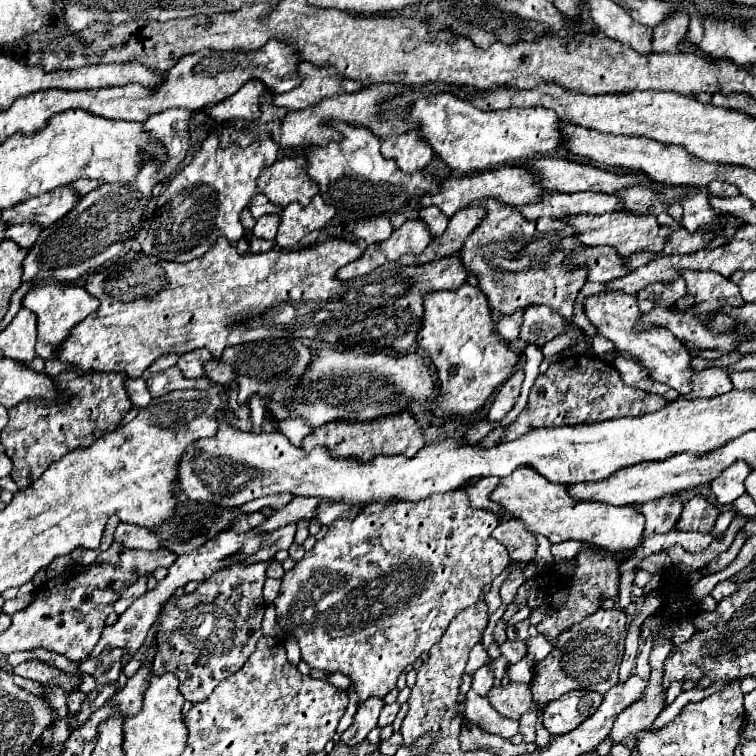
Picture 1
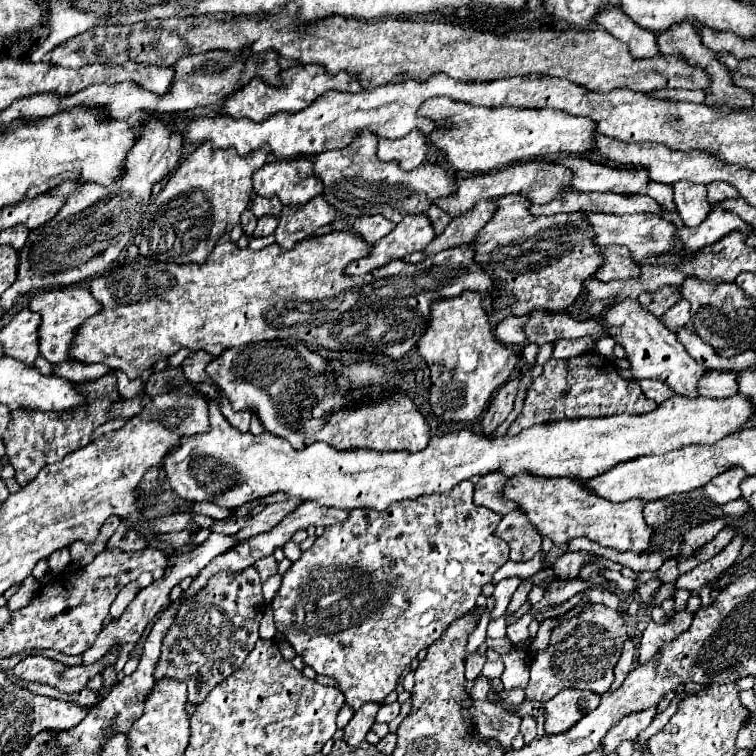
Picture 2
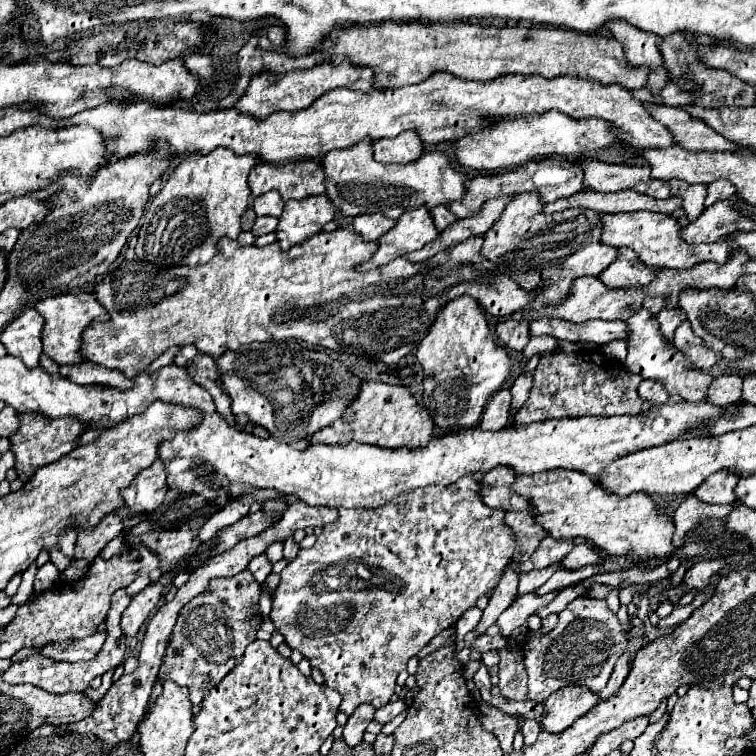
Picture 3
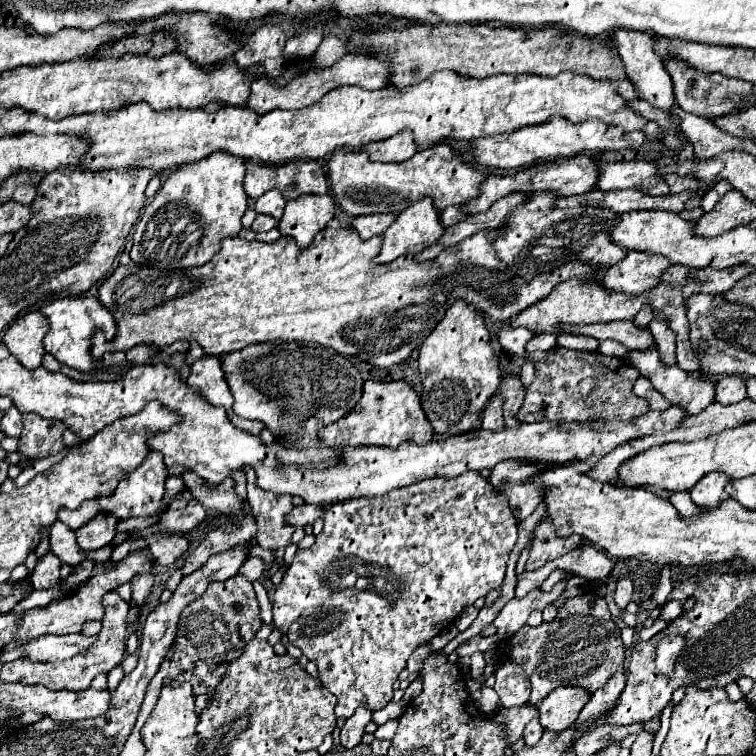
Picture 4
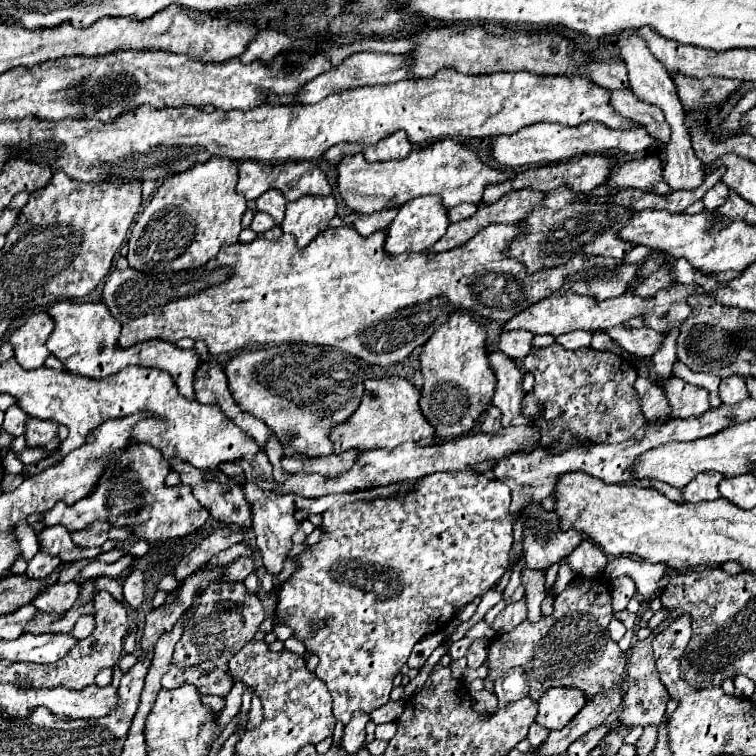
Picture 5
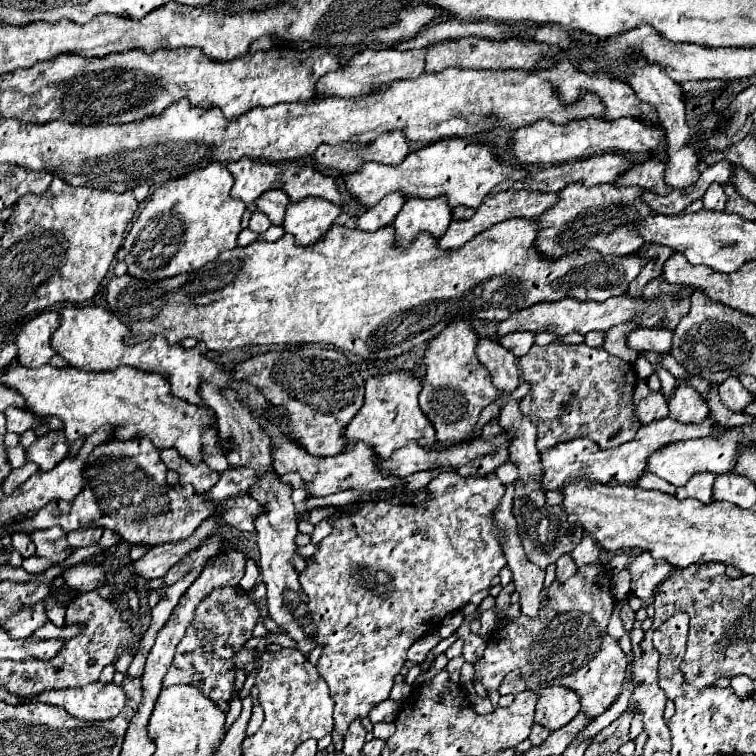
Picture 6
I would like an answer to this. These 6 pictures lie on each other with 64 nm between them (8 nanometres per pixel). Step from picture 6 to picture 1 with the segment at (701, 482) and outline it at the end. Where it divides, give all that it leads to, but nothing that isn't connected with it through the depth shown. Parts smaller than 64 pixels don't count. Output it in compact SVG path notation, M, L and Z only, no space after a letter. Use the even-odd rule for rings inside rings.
M736 462L730 468L726 468L716 480L710 482L710 490L716 496L720 504L732 504L738 496L744 494L744 480L750 474L748 464Z

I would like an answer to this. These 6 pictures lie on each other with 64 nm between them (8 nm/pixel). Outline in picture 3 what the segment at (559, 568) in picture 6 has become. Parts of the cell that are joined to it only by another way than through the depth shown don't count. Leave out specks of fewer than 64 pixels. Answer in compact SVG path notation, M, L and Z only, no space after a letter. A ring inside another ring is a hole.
M554 590L550 594L544 594L544 596L538 596L536 592L530 592L530 594L524 594L520 598L516 598L502 614L500 618L496 620L496 624L500 626L500 636L508 638L516 628L524 626L526 620L540 608L544 608L546 604L550 604L556 596L558 596L560 590Z

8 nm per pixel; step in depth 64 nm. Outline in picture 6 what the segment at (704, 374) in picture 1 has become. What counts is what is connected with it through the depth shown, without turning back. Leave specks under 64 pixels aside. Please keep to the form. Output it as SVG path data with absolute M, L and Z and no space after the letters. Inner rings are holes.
M728 378L718 386L720 400L732 412L744 412L744 408L754 402L754 396L738 382L738 378Z

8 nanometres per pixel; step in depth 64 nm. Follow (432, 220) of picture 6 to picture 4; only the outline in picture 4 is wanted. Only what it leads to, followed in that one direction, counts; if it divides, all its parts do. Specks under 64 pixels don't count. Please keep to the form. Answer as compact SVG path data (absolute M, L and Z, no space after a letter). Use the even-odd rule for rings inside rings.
M424 196L424 200L418 200L396 216L382 236L382 250L374 262L388 264L402 254L420 254L424 248L436 244L442 234L440 210Z

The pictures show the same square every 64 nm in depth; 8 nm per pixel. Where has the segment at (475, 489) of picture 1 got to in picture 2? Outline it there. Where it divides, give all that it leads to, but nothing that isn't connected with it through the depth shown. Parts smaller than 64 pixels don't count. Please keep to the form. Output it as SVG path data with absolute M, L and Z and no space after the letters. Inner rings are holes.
M500 472L482 476L474 490L474 502L502 516L516 510L516 504L512 504L512 500L504 500L504 484L508 484L508 476L500 476Z

